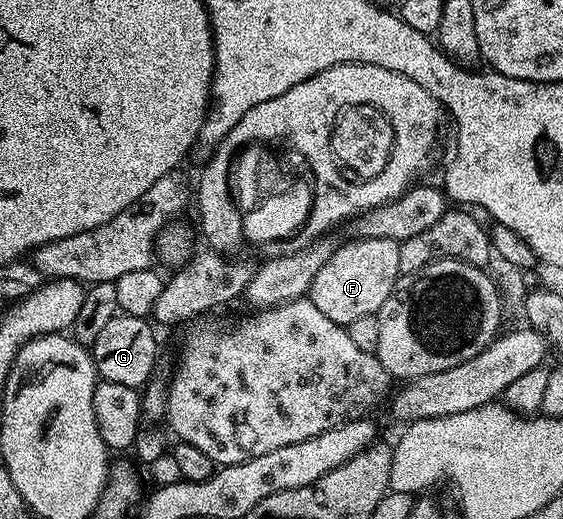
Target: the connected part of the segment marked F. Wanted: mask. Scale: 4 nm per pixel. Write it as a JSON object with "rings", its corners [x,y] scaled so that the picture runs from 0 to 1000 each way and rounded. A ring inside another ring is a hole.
{"rings":[[[625,459],[625,468],[597,474],[595,486],[563,518],[549,574],[584,618],[611,626],[634,618],[634,611],[671,607],[677,588],[698,565],[712,536],[709,520],[709,470],[700,461]]]}

